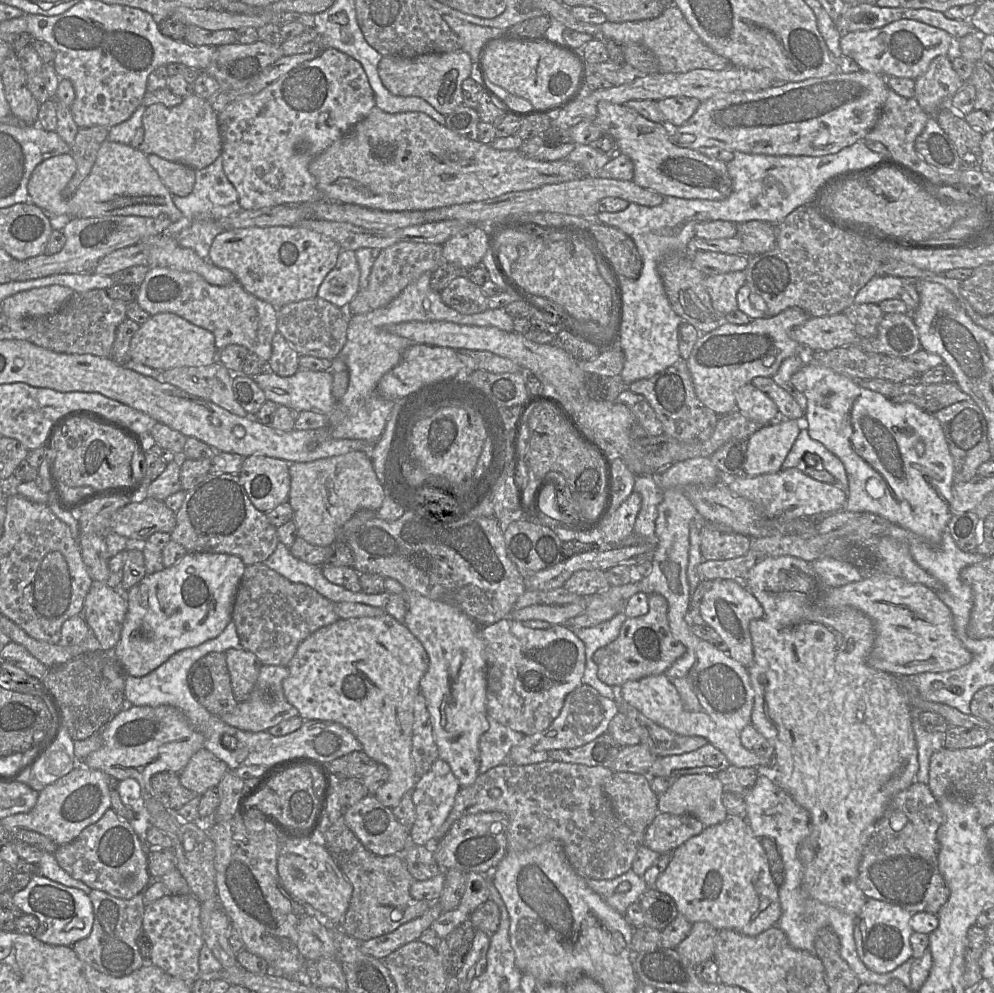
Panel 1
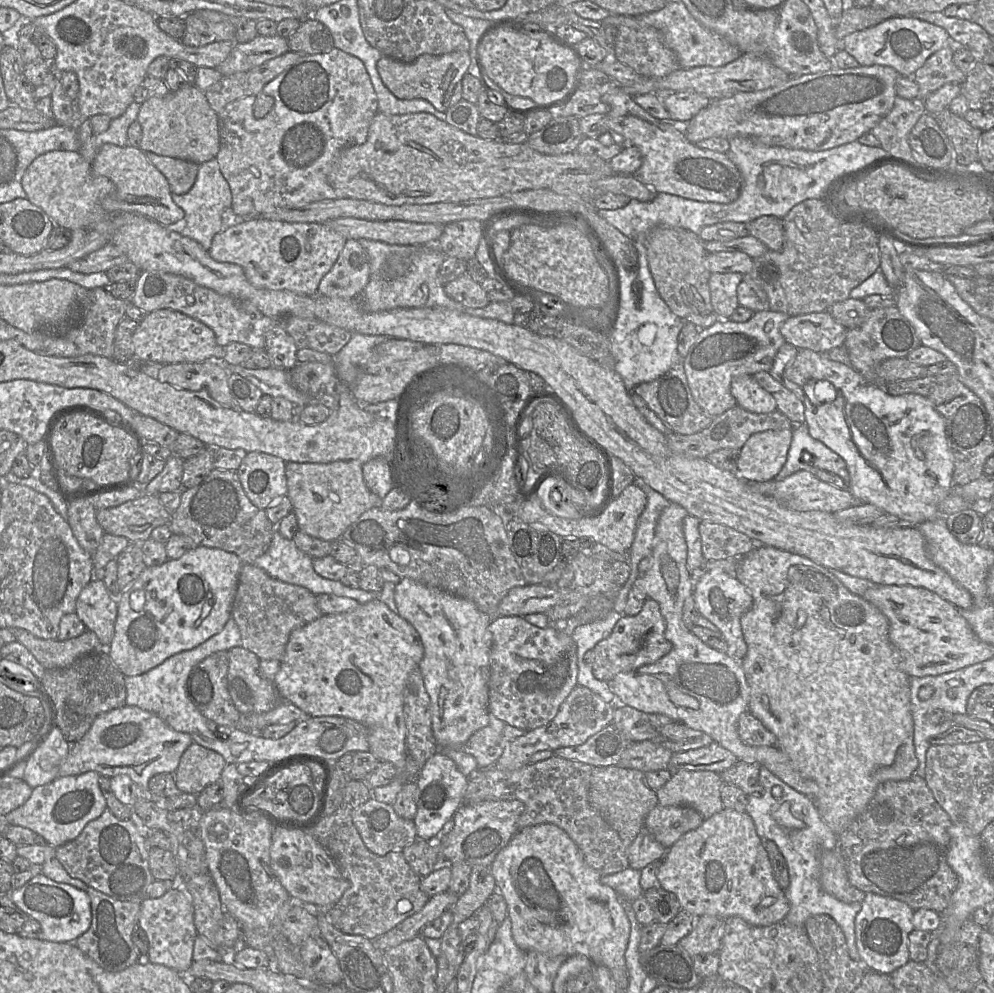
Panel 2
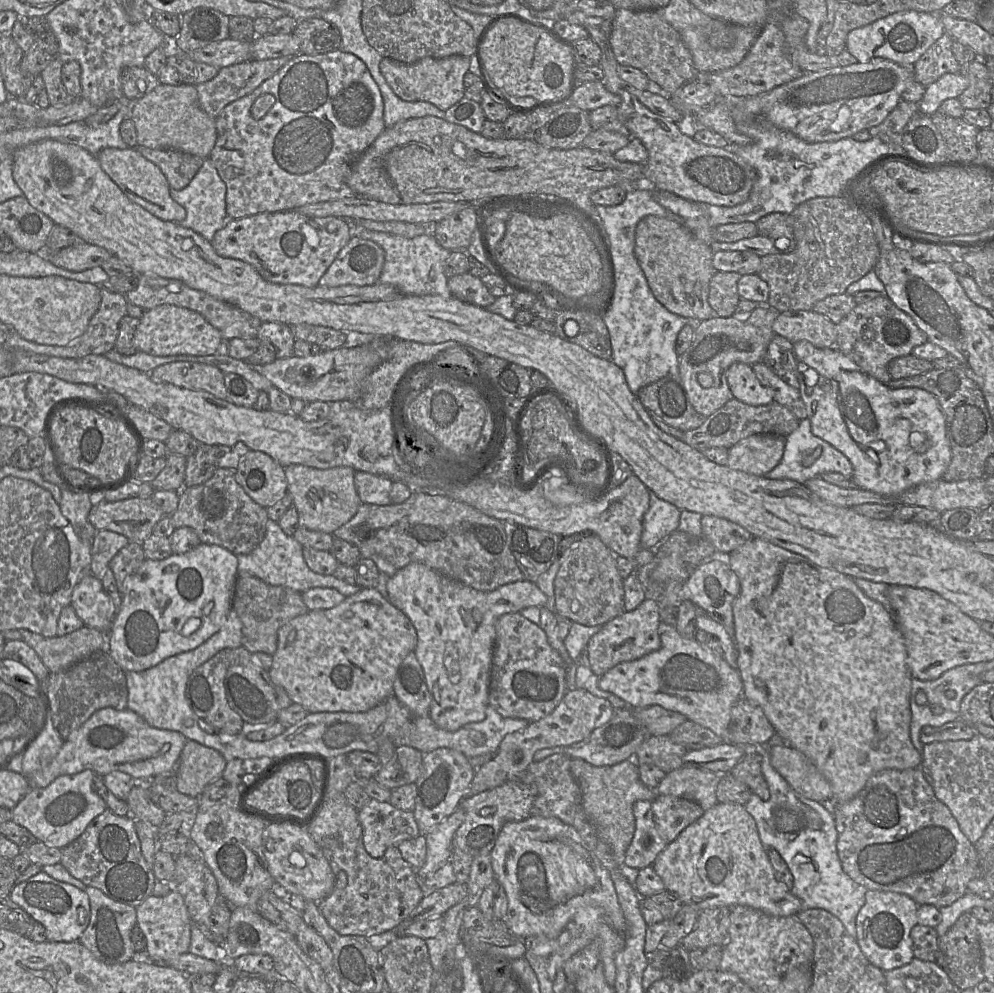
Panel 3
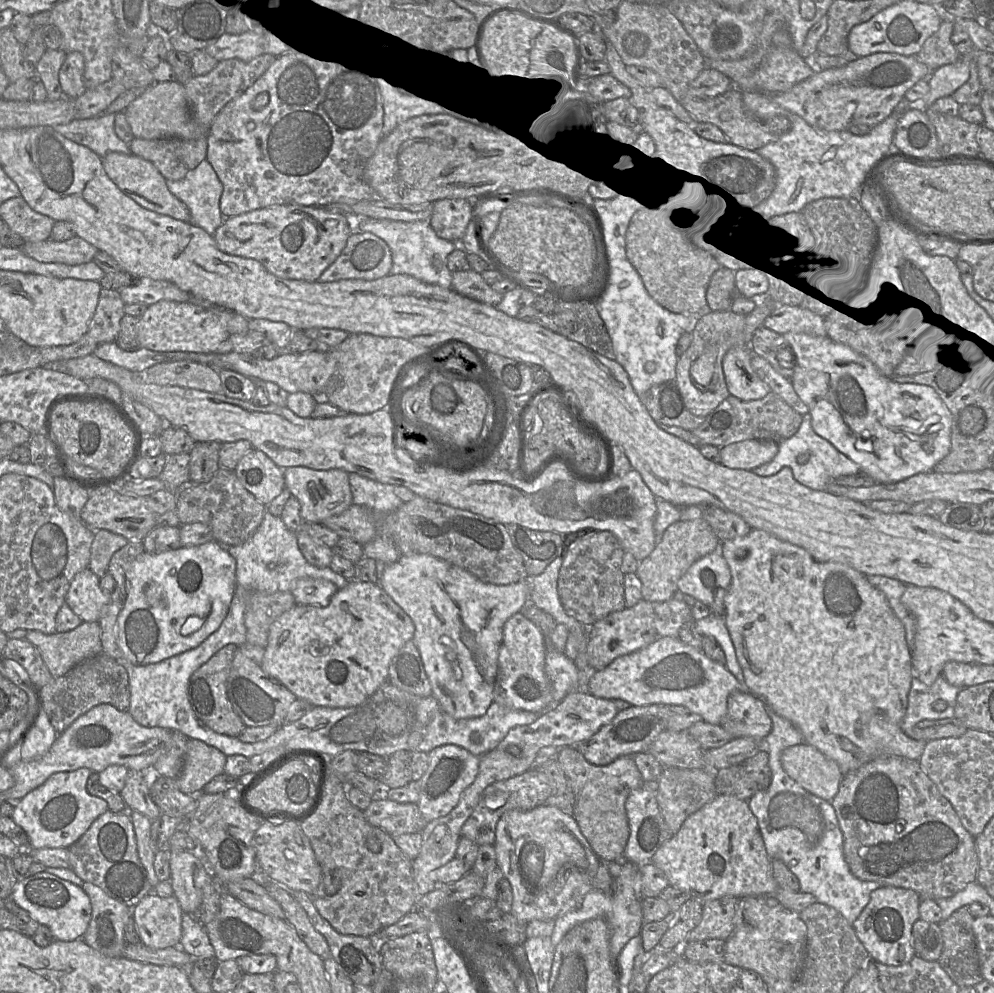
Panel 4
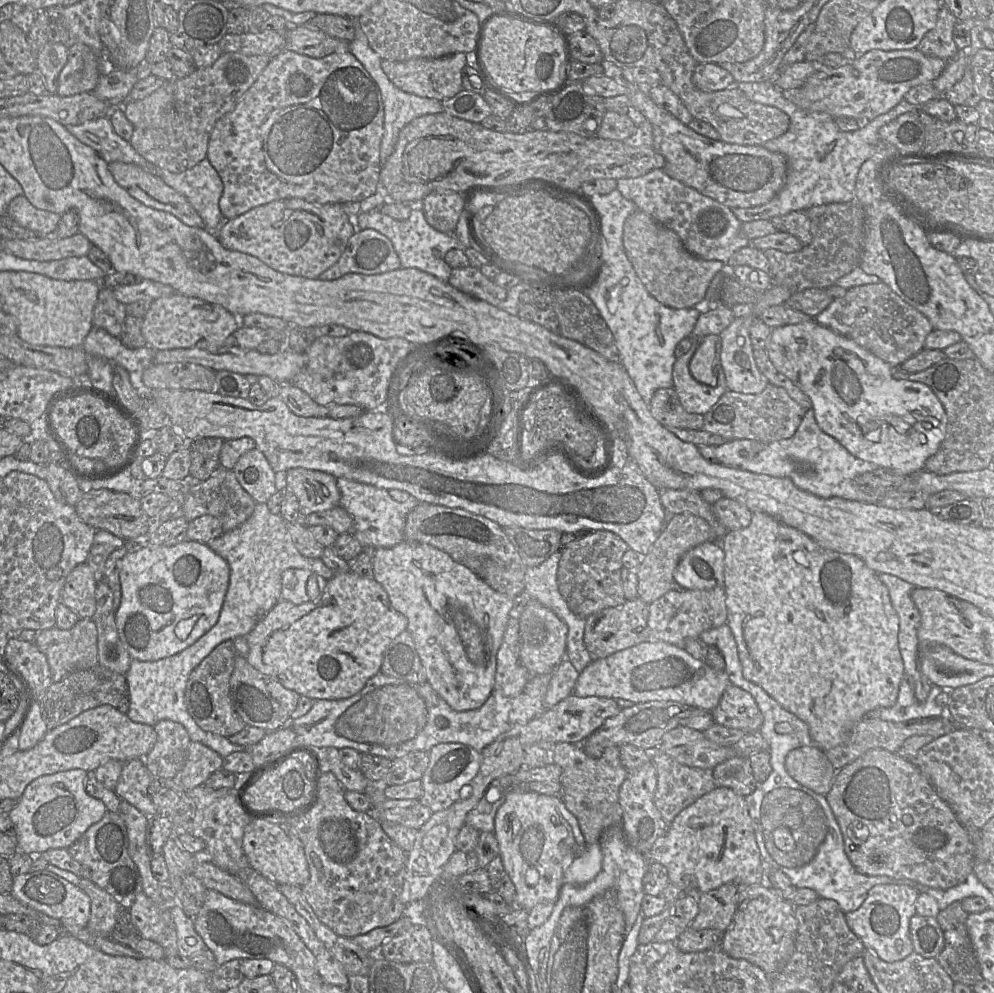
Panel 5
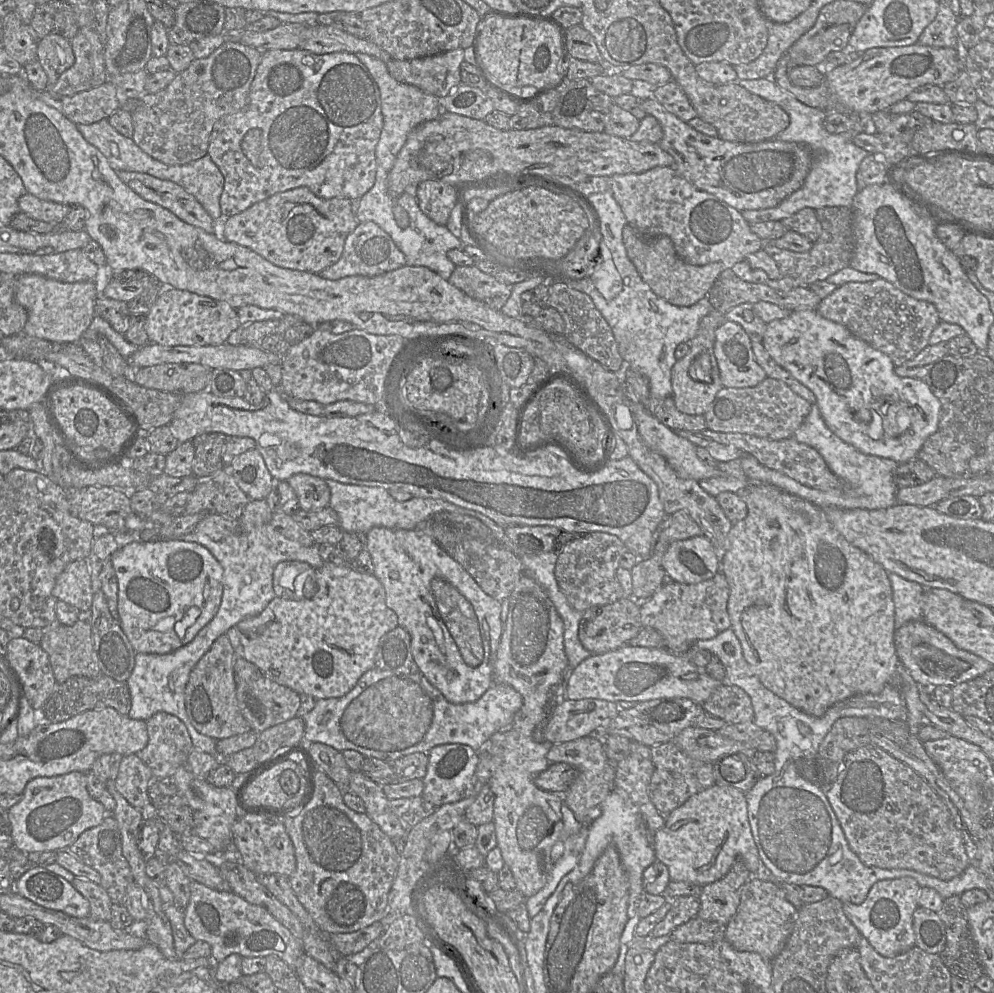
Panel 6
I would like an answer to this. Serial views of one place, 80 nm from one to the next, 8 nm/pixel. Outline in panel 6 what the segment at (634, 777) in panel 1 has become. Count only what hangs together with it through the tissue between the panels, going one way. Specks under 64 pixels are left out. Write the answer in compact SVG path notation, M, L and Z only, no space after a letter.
M589 735L577 740L553 744L547 759L550 763L570 764L578 770L577 778L562 797L577 821L589 826L601 815L600 804L615 788L615 764L604 752L603 739L598 735Z

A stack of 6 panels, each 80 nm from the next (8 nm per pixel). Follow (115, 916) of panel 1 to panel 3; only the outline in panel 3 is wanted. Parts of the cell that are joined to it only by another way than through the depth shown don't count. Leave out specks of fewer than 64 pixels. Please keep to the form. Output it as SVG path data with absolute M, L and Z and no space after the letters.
M87 886L85 892L90 900L90 921L78 941L107 964L120 964L137 958L131 941L131 931L137 925L136 908L113 900L95 887Z

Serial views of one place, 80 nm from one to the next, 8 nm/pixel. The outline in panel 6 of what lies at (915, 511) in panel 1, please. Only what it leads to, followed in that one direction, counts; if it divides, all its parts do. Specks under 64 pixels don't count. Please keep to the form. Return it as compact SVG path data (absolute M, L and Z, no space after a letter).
M817 309L791 311L787 317L767 323L762 344L776 363L789 371L794 378L813 392L817 400L816 404L826 426L841 440L854 446L857 450L864 454L889 458L899 464L907 463L917 458L918 452L925 440L935 433L938 428L941 404L924 381L915 378L898 376L895 373L895 365L887 354L875 349L864 340L854 336L843 325L822 317L818 313Z

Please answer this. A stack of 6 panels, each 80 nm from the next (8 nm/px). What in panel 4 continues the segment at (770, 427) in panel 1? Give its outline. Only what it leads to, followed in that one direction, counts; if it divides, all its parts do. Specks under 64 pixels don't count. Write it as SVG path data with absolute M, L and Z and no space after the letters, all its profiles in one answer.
M744 440L720 448L721 464L731 469L753 470L770 462L778 453L779 442Z

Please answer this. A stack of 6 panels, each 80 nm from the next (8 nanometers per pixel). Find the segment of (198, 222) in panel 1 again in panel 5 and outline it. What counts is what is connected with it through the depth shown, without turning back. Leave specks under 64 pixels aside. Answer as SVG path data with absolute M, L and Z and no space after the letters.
M114 131L114 133L115 133L116 137L119 138L119 139L125 144L126 147L128 147L128 150L127 150L127 149L125 149L125 151L120 151L120 150L118 150L118 151L117 151L117 152L118 152L118 158L117 158L116 160L113 160L113 161L110 160L110 162L116 162L116 161L118 161L118 162L123 162L123 163L127 163L127 164L134 164L134 165L137 165L137 166L141 167L141 168L142 168L143 170L145 170L146 172L148 172L148 173L150 173L150 174L152 174L152 175L154 175L154 176L157 176L157 177L159 177L160 179L162 179L168 186L170 186L170 187L173 188L175 191L177 191L178 193L180 193L181 195L183 195L183 196L189 201L189 203L192 205L192 207L196 210L196 212L197 212L197 213L199 214L199 216L202 218L202 220L203 220L203 222L204 222L204 224L205 224L205 229L207 229L208 231L215 231L215 232L217 232L217 231L220 229L220 227L222 227L222 226L225 224L225 222L226 222L227 220L229 220L229 219L224 219L224 217L223 217L223 215L222 215L222 213L221 213L221 211L220 211L220 207L219 207L219 201L220 201L221 195L222 195L222 193L223 193L223 182L222 182L222 180L221 180L219 174L217 173L217 171L216 171L215 168L211 165L211 163L209 162L209 160L208 160L207 158L205 158L204 160L202 160L201 162L199 162L197 165L195 165L194 167L192 167L192 168L190 168L190 169L188 169L188 170L185 170L185 171L183 171L183 172L181 172L181 173L172 173L172 172L169 172L169 171L167 171L167 170L161 169L161 168L159 168L158 166L156 166L156 165L150 163L149 161L147 161L146 159L144 159L140 154L138 154L138 153L136 152L136 150L132 147L132 145L130 144L129 141L126 141L126 140L122 139L118 134L116 134L115 131Z

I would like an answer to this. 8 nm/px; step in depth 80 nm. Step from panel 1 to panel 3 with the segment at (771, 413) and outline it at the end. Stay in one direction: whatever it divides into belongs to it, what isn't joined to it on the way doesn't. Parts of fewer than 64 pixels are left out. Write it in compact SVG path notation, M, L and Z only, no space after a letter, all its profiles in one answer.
M736 362L726 371L732 395L739 401L752 405L767 405L774 401L772 391L757 379L752 365Z

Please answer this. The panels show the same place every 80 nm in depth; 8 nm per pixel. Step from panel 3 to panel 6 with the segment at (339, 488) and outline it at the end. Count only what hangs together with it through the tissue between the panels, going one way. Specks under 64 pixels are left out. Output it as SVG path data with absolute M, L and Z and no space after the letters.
M297 473L287 481L294 489L302 510L317 511L329 506L331 490L325 479Z

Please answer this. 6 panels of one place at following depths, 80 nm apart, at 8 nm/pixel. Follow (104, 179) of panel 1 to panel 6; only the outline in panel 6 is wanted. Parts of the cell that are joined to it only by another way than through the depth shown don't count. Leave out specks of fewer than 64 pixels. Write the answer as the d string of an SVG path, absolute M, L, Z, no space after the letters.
M120 170L117 174L122 182L143 199L162 206L182 221L198 227L206 233L218 234L216 221L193 195L178 184L147 173Z

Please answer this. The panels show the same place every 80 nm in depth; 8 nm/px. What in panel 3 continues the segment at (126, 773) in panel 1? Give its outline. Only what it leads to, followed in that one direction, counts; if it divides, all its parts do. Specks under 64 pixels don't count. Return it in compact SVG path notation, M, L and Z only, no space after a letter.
M103 708L64 741L55 758L43 769L27 777L30 788L45 788L57 777L74 775L84 770L105 776L113 771L129 774L136 782L148 782L161 774L175 775L175 768L187 738L181 733L150 726L135 712Z

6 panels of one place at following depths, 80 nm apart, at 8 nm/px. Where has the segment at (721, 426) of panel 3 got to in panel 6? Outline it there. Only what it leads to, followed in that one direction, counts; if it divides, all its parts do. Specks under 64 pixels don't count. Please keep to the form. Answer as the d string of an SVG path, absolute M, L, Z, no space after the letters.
M765 378L754 387L723 387L703 414L707 429L723 433L743 433L782 440L794 436L811 410L811 404L794 393L783 381Z

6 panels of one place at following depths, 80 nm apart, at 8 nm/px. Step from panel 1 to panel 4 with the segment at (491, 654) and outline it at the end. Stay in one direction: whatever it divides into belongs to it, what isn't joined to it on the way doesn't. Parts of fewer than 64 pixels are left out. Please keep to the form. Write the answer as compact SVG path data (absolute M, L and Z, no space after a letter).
M520 612L509 618L503 628L493 701L509 709L537 714L550 708L553 687L545 672L546 652L545 637L536 624Z

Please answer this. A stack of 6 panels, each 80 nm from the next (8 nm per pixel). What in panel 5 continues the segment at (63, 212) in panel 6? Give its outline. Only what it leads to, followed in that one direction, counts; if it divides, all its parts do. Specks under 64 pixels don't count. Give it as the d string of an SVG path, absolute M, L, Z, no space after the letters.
M24 195L10 202L6 214L39 237L54 235L61 219L60 214L34 207Z

